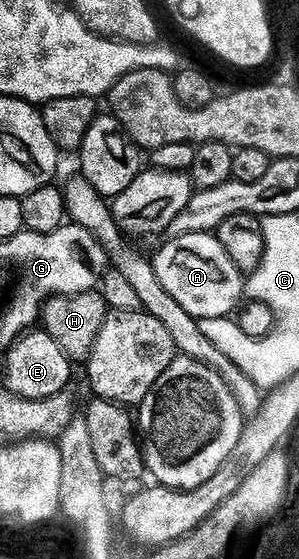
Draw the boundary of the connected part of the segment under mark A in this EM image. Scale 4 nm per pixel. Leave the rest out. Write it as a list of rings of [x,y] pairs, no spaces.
[[[212,232],[185,233],[182,237],[173,237],[151,262],[162,287],[184,311],[202,322],[225,317],[229,312],[232,314],[242,300],[242,270],[231,259],[231,255],[227,255],[227,251]]]

